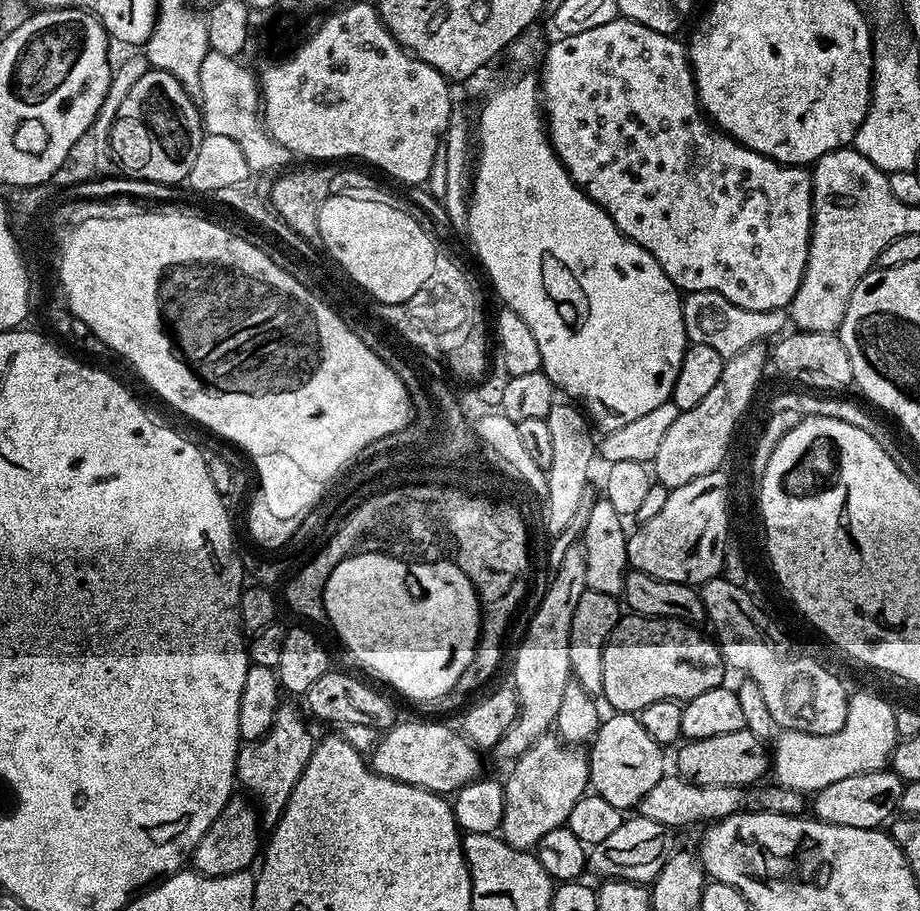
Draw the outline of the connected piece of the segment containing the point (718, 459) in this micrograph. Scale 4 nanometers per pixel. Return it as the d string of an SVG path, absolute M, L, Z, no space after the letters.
M767 343L746 346L738 354L727 357L718 383L698 402L698 406L680 410L669 430L659 443L658 452L650 461L655 483L669 490L686 486L702 474L710 474L721 467L728 456L728 447L732 444L732 435L744 416L744 411L752 404L756 391L760 388L760 379L764 376L764 367L770 364L770 348Z

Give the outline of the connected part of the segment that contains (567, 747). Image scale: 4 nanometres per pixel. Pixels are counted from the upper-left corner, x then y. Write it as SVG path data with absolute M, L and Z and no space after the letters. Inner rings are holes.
M545 734L536 740L507 769L508 780L503 781L506 810L502 810L498 829L502 839L515 848L532 850L550 830L565 827L570 810L589 791L589 759L583 747L569 744L559 735Z

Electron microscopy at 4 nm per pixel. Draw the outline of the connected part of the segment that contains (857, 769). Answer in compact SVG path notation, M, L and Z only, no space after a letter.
M860 692L857 696L855 693L848 697L848 713L842 730L825 736L781 731L774 741L775 783L782 788L815 794L853 774L881 771L891 761L897 743L896 708L872 692Z

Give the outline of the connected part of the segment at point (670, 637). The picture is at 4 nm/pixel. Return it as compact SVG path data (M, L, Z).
M621 615L620 621L608 636L602 654L602 699L612 707L616 714L638 714L646 706L654 706L654 702L674 700L687 702L714 690L725 683L726 665L720 645L711 635L703 636L699 627L682 620L663 620L657 616Z

